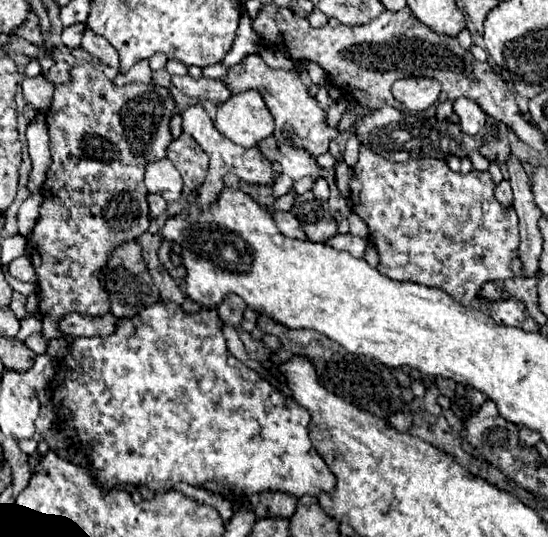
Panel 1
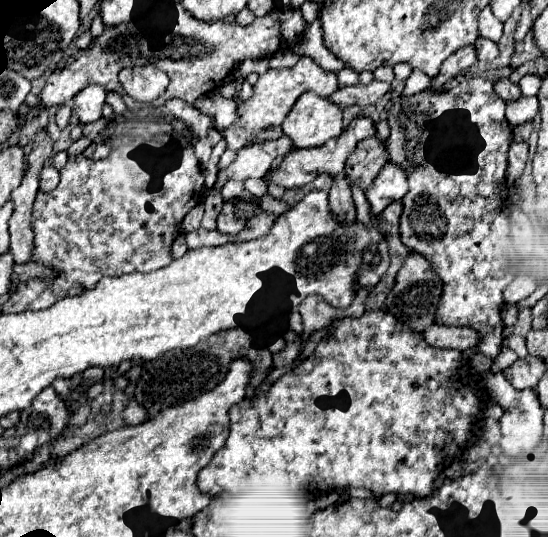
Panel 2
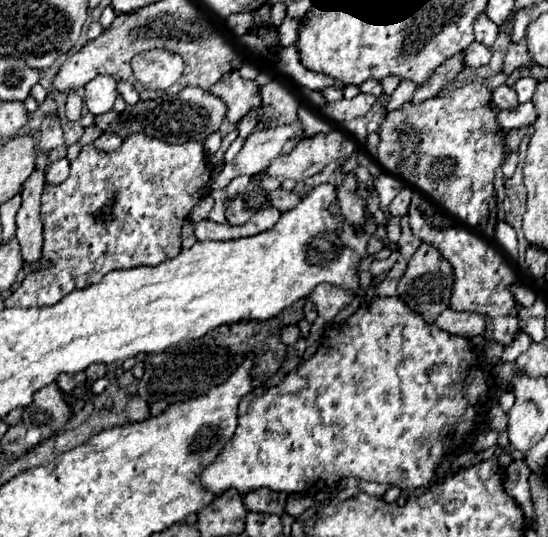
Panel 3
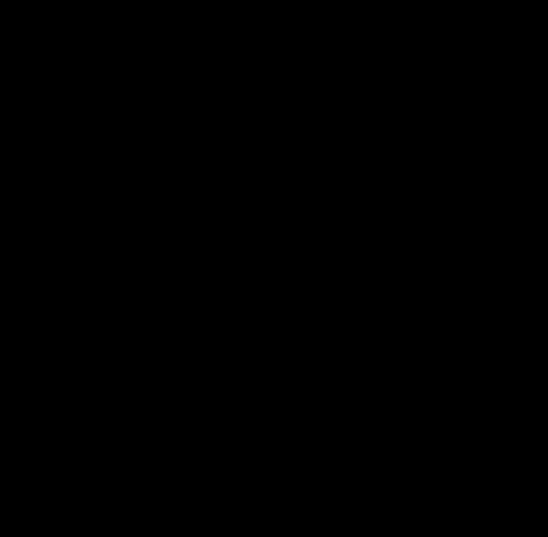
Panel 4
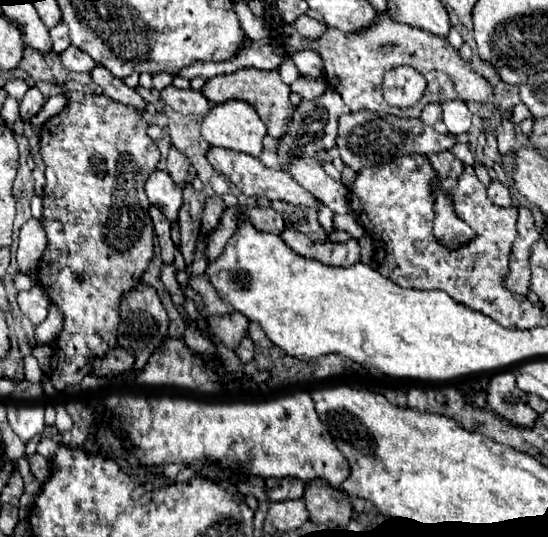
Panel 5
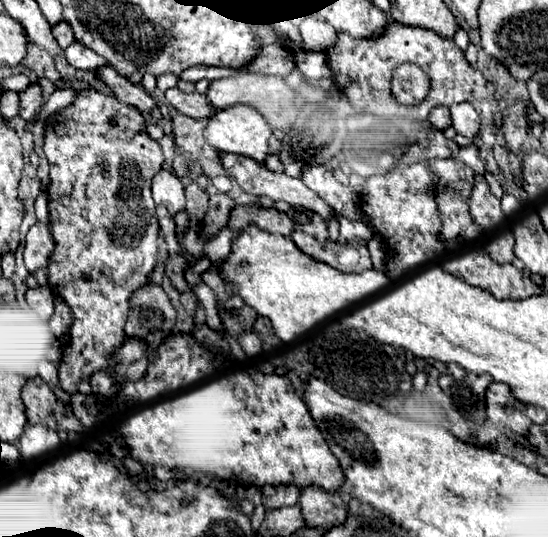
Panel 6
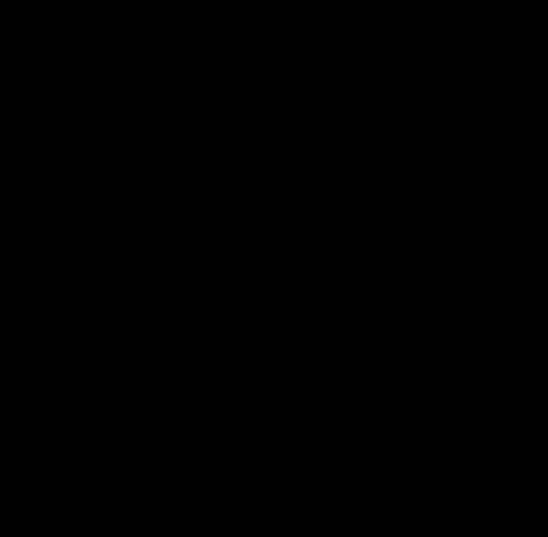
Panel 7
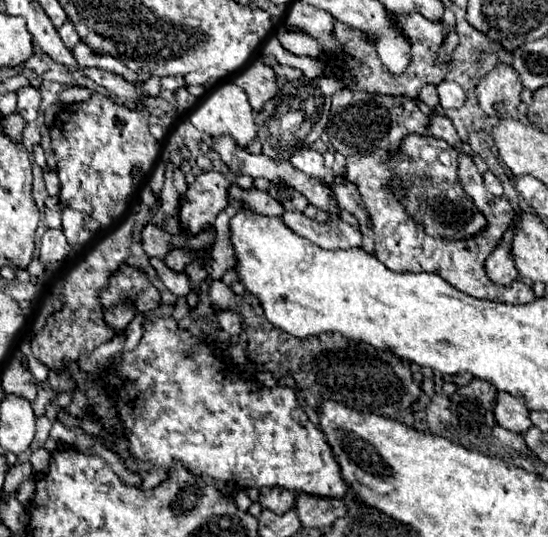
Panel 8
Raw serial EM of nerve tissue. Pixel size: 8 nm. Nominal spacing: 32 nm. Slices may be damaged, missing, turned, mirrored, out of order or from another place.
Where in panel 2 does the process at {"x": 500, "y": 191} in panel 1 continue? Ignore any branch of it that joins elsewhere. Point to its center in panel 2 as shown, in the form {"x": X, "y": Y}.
{"x": 49, "y": 178}

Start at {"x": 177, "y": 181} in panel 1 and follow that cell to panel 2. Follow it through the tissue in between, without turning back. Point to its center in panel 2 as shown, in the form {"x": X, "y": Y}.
{"x": 390, "y": 185}

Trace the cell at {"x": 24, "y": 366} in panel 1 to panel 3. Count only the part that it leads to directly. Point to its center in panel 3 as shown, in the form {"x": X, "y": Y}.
{"x": 537, "y": 360}

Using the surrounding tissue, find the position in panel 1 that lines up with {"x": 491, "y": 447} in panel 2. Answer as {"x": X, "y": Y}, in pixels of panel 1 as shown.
{"x": 45, "y": 432}

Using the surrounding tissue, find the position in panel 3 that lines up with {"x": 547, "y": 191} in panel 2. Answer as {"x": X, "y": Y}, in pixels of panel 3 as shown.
{"x": 537, "y": 201}

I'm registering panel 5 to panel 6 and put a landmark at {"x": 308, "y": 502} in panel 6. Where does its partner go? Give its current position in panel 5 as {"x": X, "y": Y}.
{"x": 313, "y": 496}

